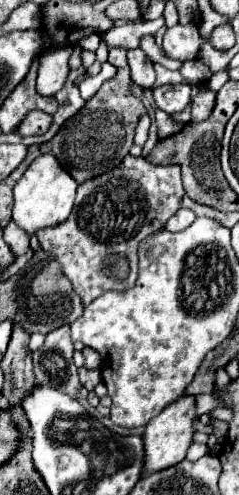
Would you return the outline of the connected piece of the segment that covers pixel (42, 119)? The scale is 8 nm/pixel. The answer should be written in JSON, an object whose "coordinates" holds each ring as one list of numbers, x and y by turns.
{"coordinates":[[30,111,30,115,26,115,24,123,18,125,18,135,42,135,48,131,52,123,52,117,48,113,42,111]]}

